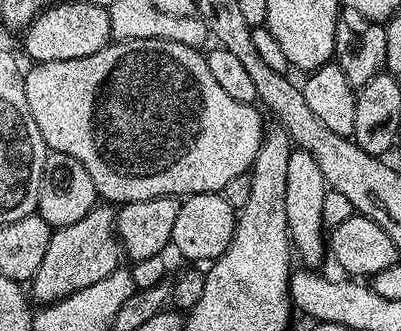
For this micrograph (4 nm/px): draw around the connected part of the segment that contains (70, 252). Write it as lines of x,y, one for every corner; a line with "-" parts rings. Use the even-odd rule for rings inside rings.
99,203
85,215
85,219
55,229
45,250
45,259
41,259
37,275
29,282
30,300
40,306
52,305
120,268
121,246
115,231
116,216
116,210
110,204

